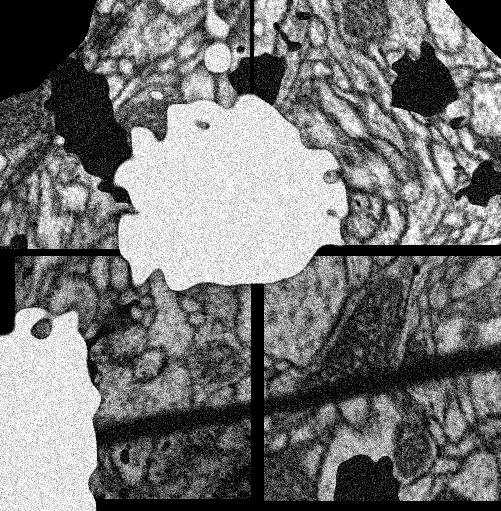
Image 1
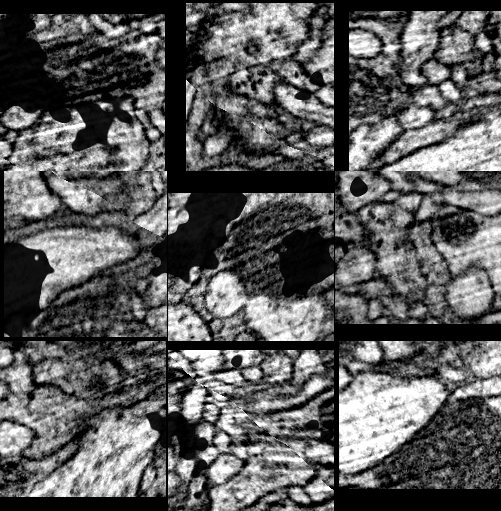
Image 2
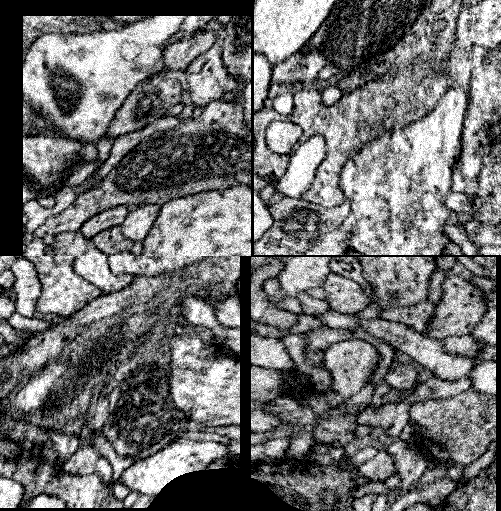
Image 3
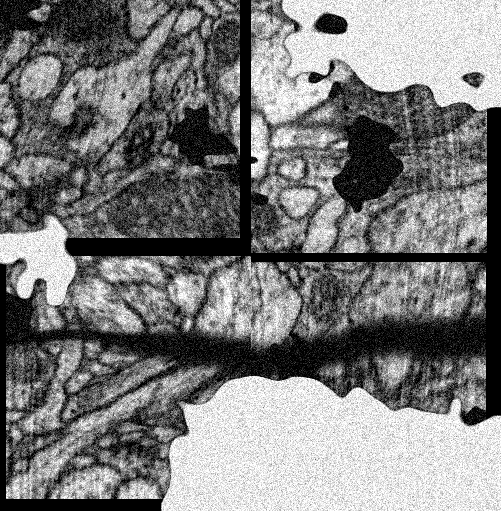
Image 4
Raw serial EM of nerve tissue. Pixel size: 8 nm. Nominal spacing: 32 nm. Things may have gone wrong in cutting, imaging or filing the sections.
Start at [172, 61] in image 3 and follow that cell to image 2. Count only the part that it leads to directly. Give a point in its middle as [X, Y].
[357, 268]

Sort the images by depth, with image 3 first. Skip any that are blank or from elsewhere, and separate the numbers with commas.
3, 4, 1, 2

